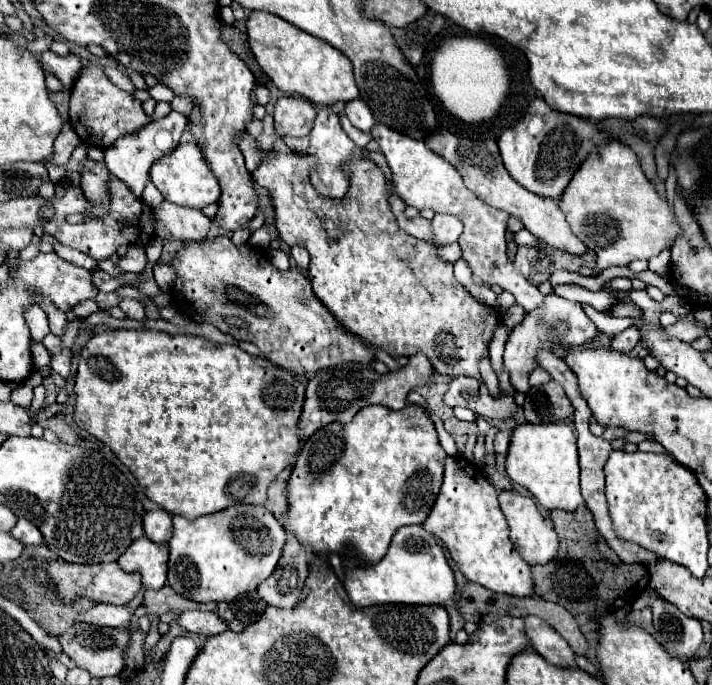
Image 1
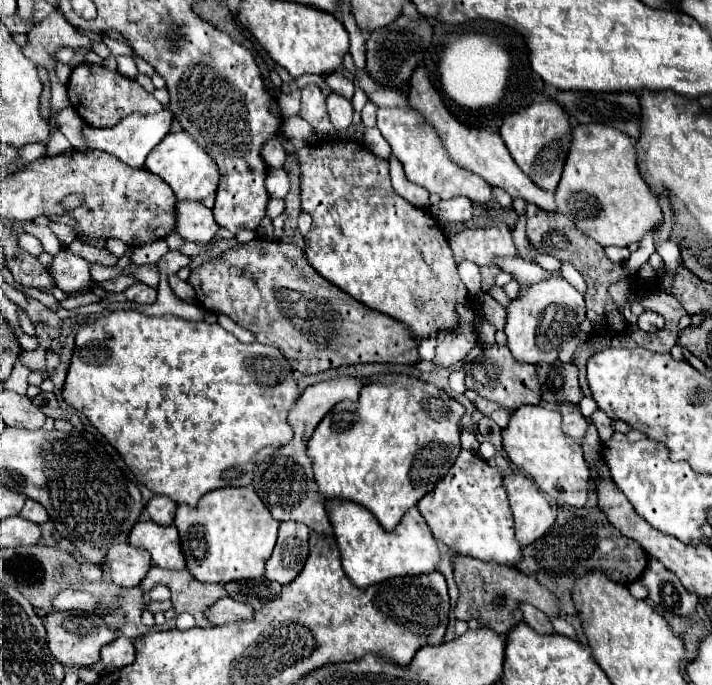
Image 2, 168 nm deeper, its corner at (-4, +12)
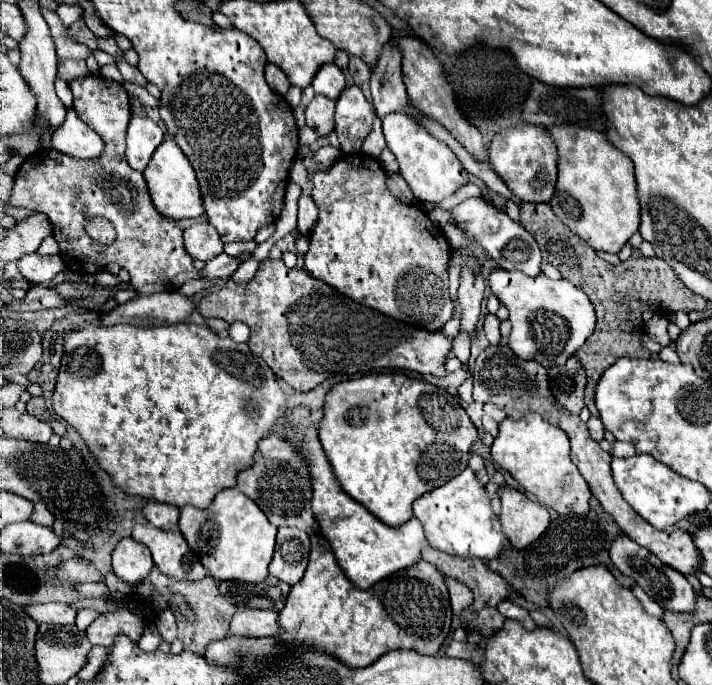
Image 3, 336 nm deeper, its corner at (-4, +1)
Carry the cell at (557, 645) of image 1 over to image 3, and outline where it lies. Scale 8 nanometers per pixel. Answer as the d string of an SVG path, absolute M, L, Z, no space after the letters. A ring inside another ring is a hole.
M503 601L503 603L499 605L499 611L501 611L501 615L505 615L507 619L519 621L519 623L521 623L525 629L529 629L529 631L537 629L537 623L531 619L529 611L523 609L523 607L519 607L519 605L515 605L513 601Z

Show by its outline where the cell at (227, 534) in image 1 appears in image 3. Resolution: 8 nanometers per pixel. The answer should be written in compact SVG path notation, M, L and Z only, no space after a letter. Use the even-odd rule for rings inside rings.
M237 487L219 491L213 503L203 511L195 507L183 507L179 531L183 533L191 551L201 559L207 575L211 575L215 581L263 583L267 579L267 567L273 557L277 529L267 521L265 513Z

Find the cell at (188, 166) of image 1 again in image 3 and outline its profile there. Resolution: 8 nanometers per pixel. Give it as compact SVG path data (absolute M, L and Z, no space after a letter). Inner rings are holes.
M165 139L161 143L161 147L157 147L157 151L153 153L147 169L143 171L145 179L147 179L147 187L151 193L151 199L155 203L155 207L159 207L159 211L165 217L171 217L175 221L185 219L185 217L199 217L205 213L203 207L203 197L201 197L201 187L197 181L197 175L189 163L189 159L185 157L185 153L181 153L181 149L177 147L177 143L173 139Z

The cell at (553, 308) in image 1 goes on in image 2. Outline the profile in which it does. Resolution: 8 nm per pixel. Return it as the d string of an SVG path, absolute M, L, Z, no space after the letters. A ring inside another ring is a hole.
M545 278L537 284L519 290L519 296L507 306L507 346L515 360L527 364L549 362L553 364L561 352L561 342L567 342L579 334L581 322L585 320L585 300L563 278Z

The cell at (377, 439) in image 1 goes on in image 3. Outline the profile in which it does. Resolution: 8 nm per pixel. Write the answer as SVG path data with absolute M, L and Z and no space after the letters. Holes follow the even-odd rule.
M401 373L367 375L337 383L325 399L325 415L319 423L319 439L325 457L341 489L369 509L389 527L399 527L413 517L411 503L459 475L469 461L471 445L479 437L459 399L427 381L409 379Z

